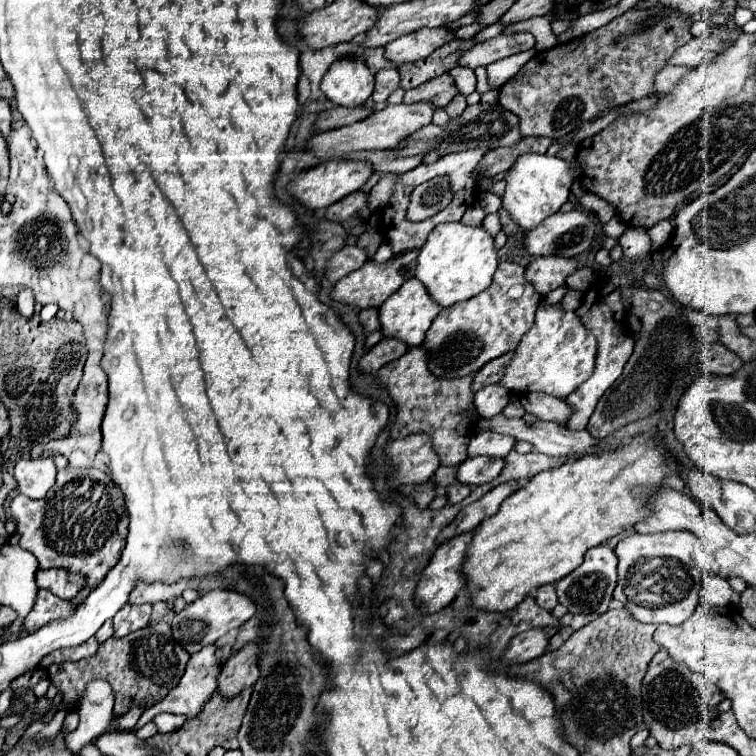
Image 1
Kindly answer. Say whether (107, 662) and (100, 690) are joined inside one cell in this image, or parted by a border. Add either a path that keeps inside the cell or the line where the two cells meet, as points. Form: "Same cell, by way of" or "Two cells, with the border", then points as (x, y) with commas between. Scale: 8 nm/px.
Two cells, with the border (76, 709), (86, 692), (86, 687), (92, 681), (104, 680), (112, 686), (115, 697), (113, 712), (116, 717)

